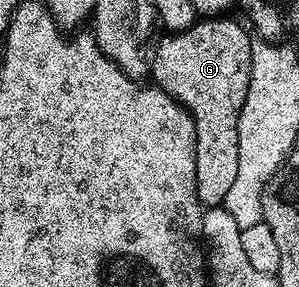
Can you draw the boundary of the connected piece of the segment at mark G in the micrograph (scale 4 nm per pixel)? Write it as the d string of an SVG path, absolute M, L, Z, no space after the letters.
M204 17L181 33L164 35L168 37L157 43L156 54L150 57L151 80L192 116L196 159L208 165L231 166L238 159L238 115L250 87L253 38L243 24L230 18Z

